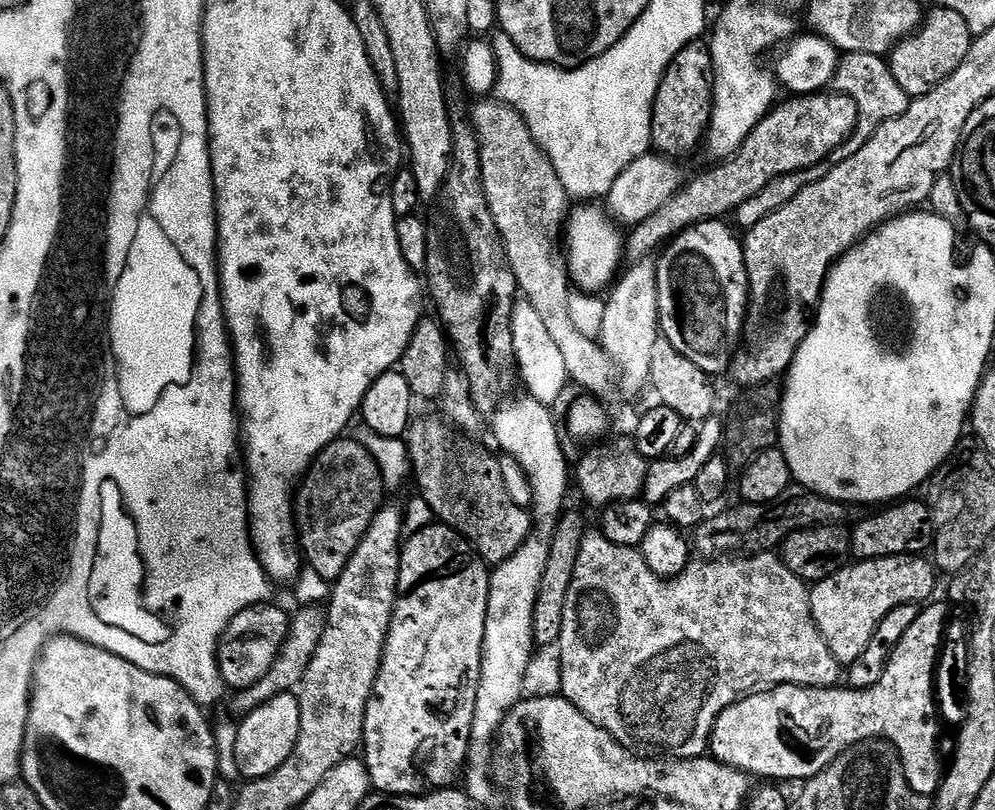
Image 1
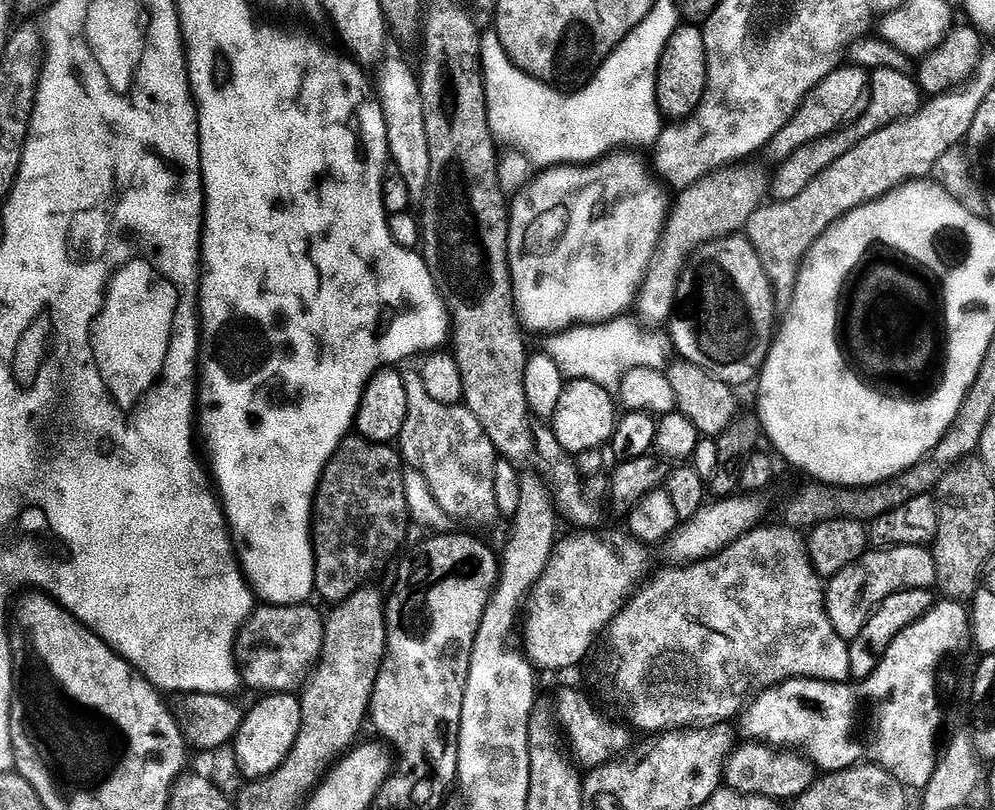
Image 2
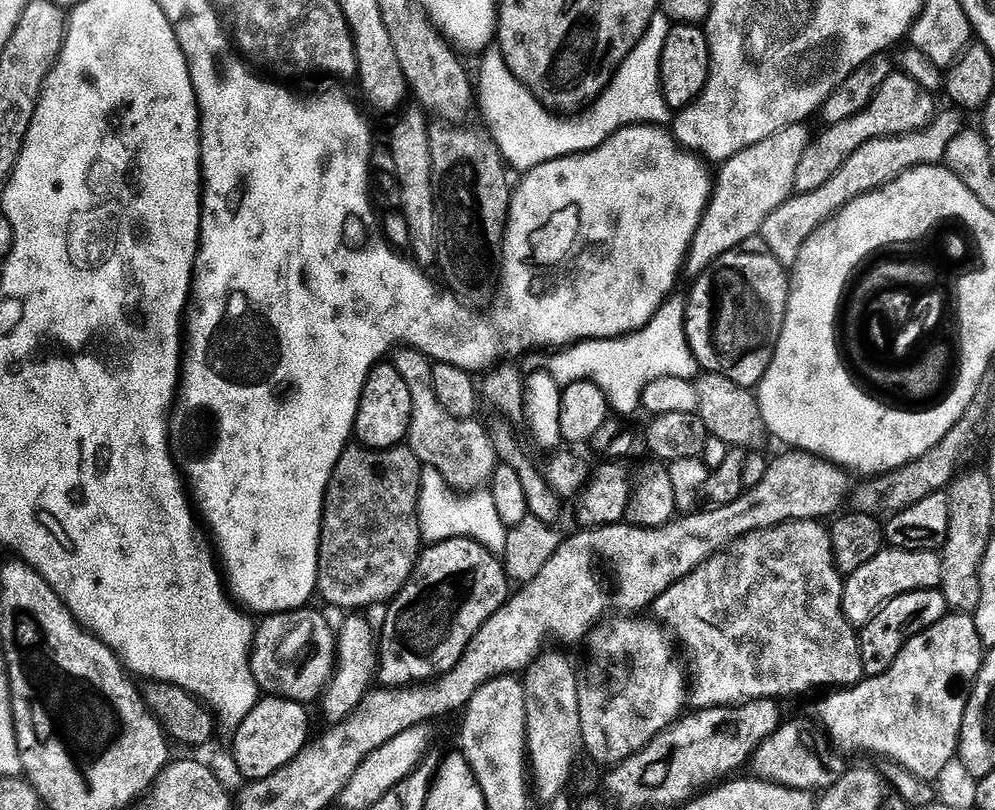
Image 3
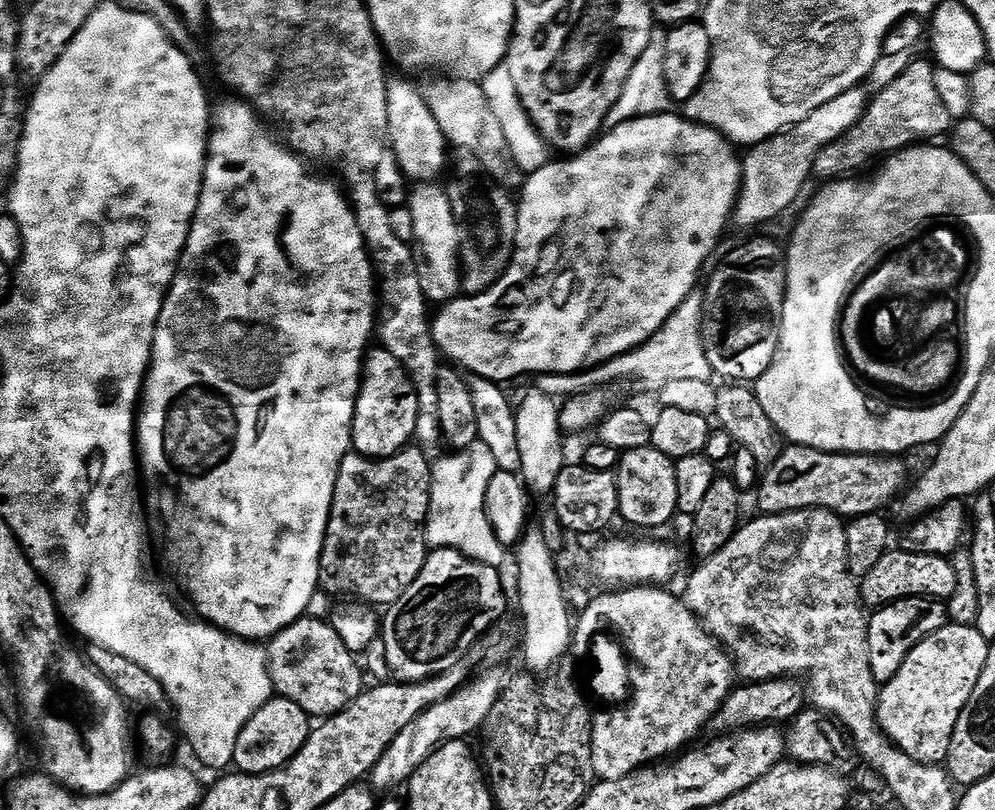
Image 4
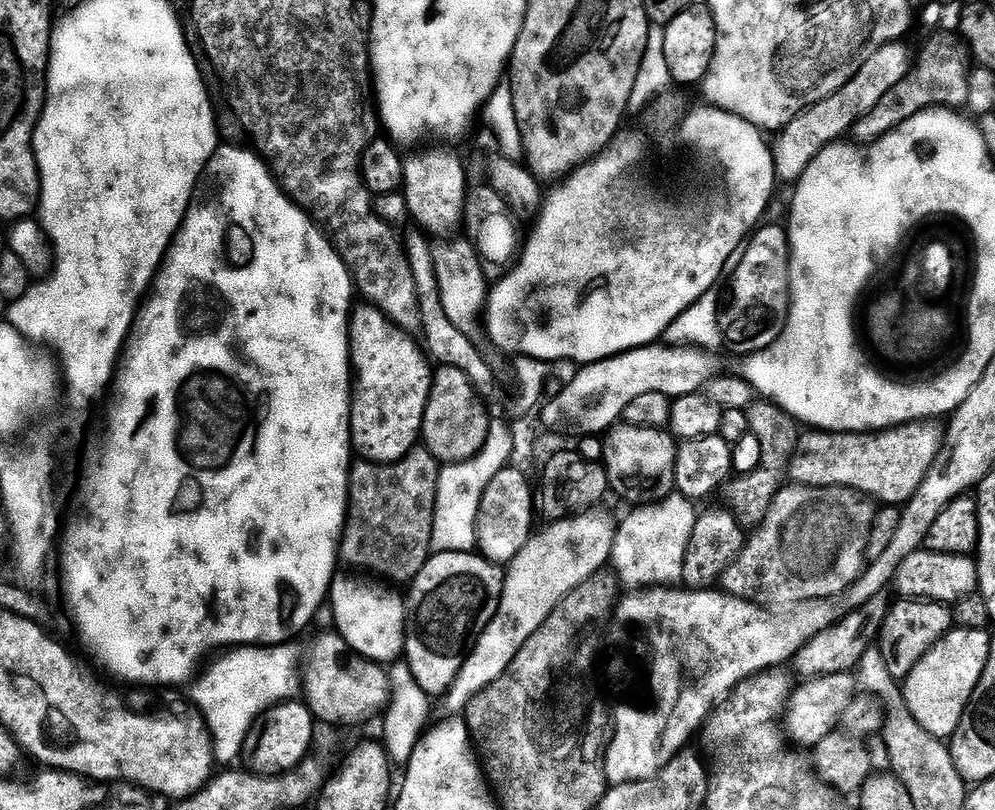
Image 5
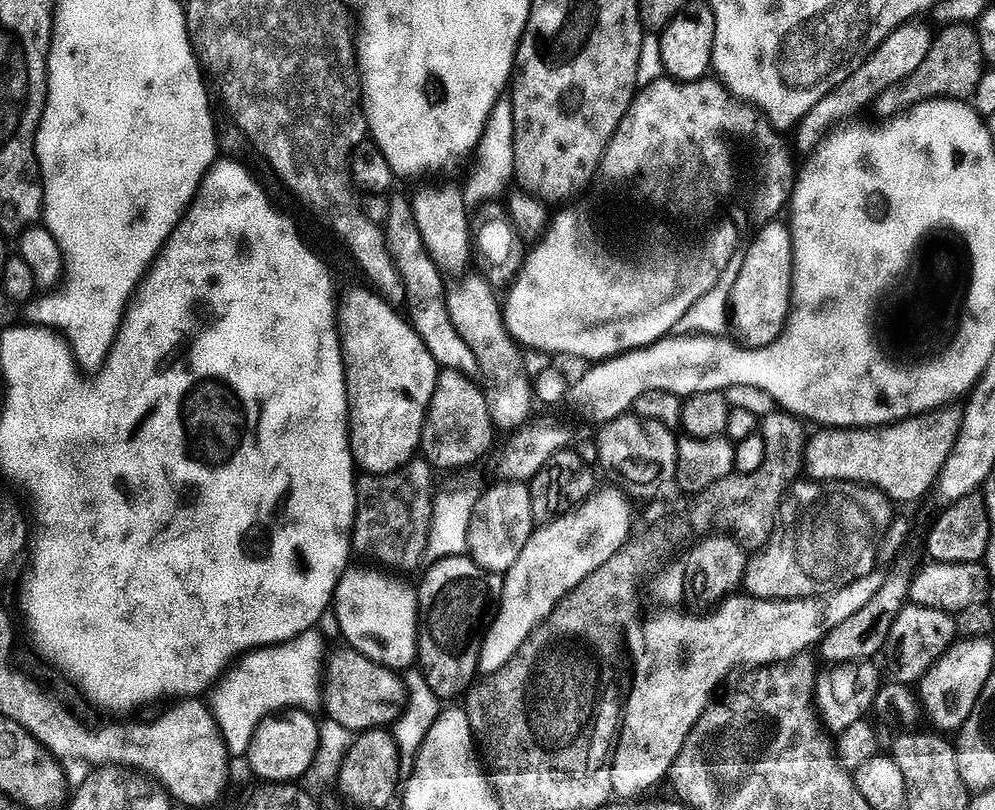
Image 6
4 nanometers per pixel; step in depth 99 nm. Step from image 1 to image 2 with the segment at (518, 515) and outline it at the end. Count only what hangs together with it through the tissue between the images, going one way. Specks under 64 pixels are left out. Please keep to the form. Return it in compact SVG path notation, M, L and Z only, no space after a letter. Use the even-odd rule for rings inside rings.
M419 371L401 377L406 390L407 414L398 450L403 463L420 472L437 506L447 519L490 528L501 513L496 502L496 466L500 455L482 424L464 404L440 403L430 397Z

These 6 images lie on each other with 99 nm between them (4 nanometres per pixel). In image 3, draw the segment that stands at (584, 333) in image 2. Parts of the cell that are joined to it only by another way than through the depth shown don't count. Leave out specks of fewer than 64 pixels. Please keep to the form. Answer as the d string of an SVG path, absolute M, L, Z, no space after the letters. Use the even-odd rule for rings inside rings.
M675 291L661 304L655 317L646 327L625 336L602 340L586 340L567 349L552 353L535 351L524 358L528 370L549 373L561 388L573 383L592 382L605 394L611 411L628 416L641 409L642 391L652 382L674 378L679 381L695 381L700 367L693 358L685 334L685 310L687 293Z

